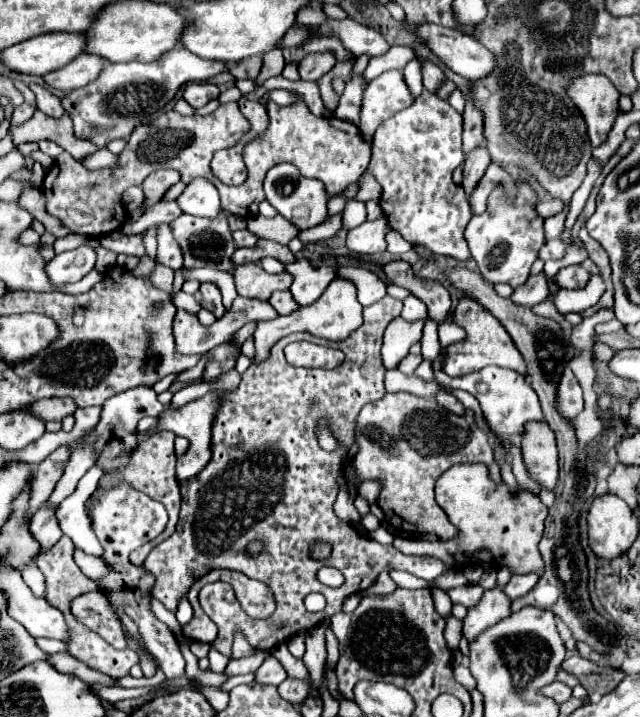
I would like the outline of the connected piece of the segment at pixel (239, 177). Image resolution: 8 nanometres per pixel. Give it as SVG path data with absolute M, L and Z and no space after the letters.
M242 139L226 149L226 151L216 151L212 159L212 173L226 185L242 185L246 181L246 165L242 159Z

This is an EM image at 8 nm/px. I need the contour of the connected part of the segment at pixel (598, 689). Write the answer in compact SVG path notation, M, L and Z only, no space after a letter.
M580 655L566 657L562 661L562 669L568 671L568 673L572 673L574 677L578 677L580 685L588 693L600 693L600 695L610 693L624 679L624 673L622 671L612 669L608 665L592 663L588 659L582 659Z

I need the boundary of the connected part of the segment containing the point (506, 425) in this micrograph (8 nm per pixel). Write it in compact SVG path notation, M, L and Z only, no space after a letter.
M484 367L472 375L462 375L462 377L448 377L446 373L442 373L442 369L434 369L434 375L440 385L446 385L450 389L462 389L474 395L480 403L482 415L490 431L502 441L504 437L522 435L524 425L528 421L544 421L536 391L524 381L524 377L520 377L520 373L512 373L510 369L504 367Z

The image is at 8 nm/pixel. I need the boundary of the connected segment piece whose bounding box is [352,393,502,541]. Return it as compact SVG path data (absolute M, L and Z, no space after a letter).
M386 393L380 401L368 403L362 407L360 415L356 417L356 445L358 453L352 461L356 475L360 481L378 479L382 483L380 495L378 495L378 507L384 511L386 521L396 529L404 533L432 533L438 539L454 539L458 535L458 527L454 527L448 519L448 515L442 511L442 507L434 499L434 485L436 479L448 471L452 465L458 463L484 463L488 467L488 475L494 483L502 481L500 467L494 461L494 451L488 443L488 437L478 431L474 425L470 425L464 417L456 417L454 413L448 413L446 409L440 409L434 399L422 399L410 393Z

